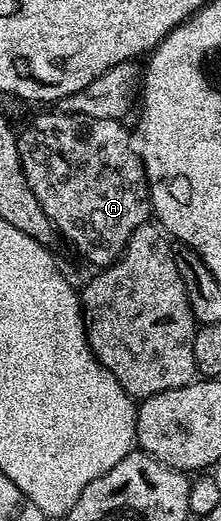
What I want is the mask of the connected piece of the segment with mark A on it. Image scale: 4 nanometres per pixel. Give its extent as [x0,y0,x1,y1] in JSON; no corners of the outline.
[18,110,152,269]

